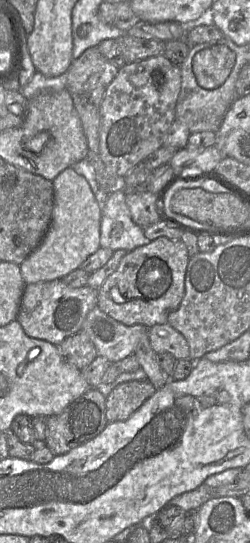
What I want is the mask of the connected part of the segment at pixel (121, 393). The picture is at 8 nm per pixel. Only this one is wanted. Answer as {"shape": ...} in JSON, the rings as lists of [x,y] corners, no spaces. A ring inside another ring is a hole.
{"shape":[[[148,379],[119,384],[106,395],[108,423],[128,419],[156,391],[157,388]]]}

